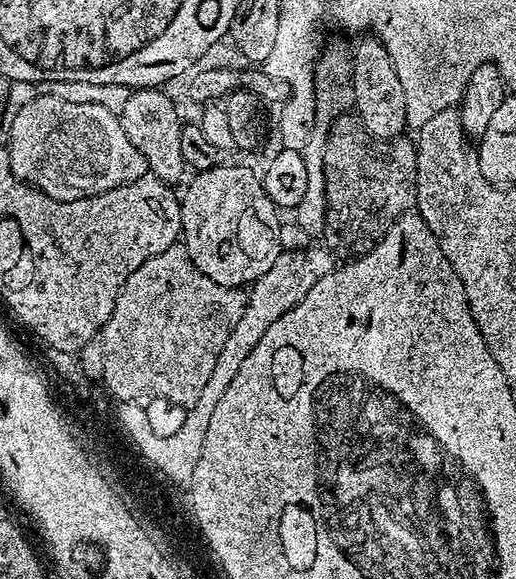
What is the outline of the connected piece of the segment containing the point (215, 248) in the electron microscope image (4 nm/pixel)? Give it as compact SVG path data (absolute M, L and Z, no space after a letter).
M219 163L193 174L194 182L181 194L182 237L190 258L212 283L242 289L253 286L284 251L280 241L278 206L268 199L262 178L246 165Z

